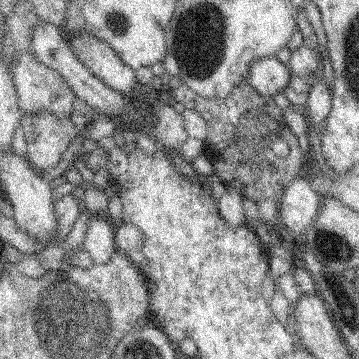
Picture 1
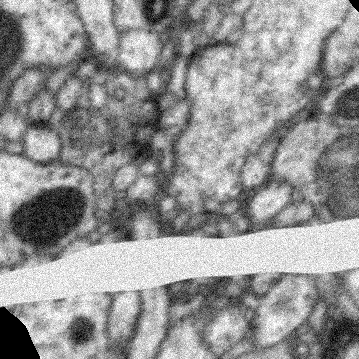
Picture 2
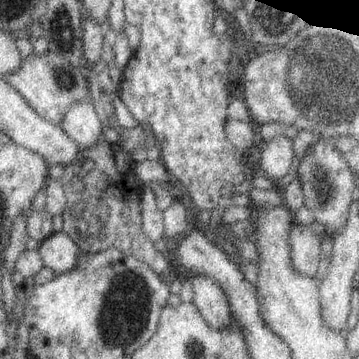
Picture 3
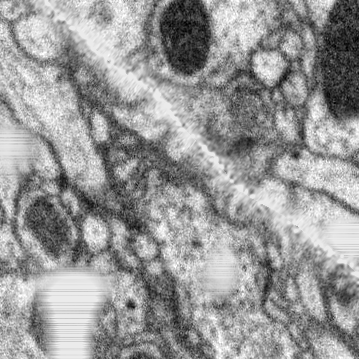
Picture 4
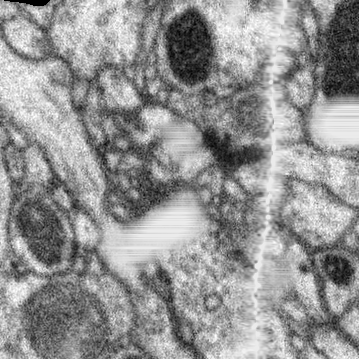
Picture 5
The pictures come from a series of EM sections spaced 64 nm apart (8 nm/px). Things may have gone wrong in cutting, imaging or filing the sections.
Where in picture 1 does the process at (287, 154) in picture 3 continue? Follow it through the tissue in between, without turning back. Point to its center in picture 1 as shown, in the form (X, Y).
(99, 244)

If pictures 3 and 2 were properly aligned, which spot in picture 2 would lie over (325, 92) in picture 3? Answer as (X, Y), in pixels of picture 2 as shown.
(344, 183)

